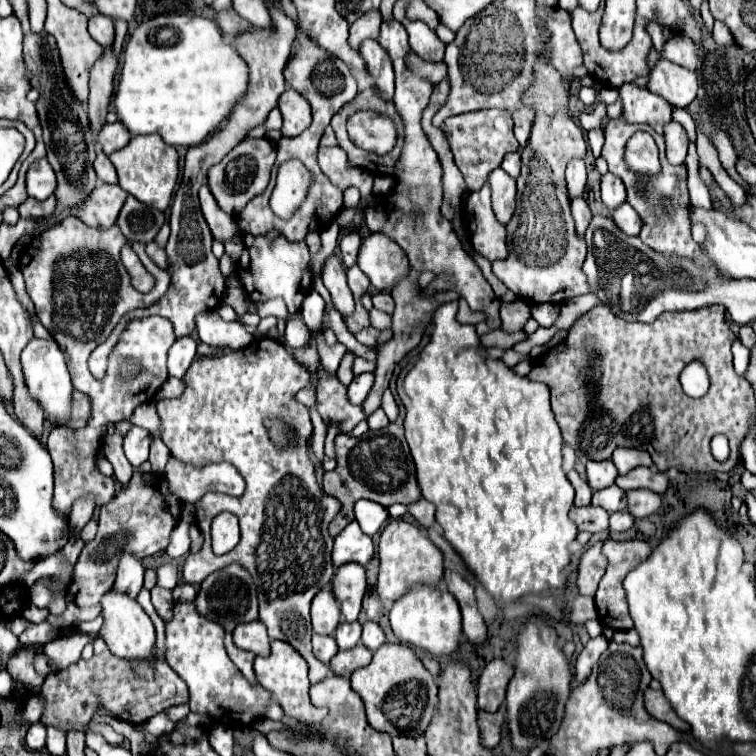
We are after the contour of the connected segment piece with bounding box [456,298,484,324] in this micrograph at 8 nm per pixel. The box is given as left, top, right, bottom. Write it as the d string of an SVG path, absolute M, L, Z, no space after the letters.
M460 298L460 300L458 300L458 314L456 314L456 320L458 320L458 322L462 322L462 324L478 324L478 322L484 322L482 314L480 314L480 312L470 310L464 298Z

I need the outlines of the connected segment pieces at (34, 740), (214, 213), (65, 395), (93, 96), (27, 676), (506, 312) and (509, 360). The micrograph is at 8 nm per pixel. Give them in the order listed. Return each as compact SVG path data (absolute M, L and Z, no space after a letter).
M42 722L38 724L32 724L26 732L26 738L24 738L24 744L30 748L30 750L42 750L46 746L46 726Z
M202 186L202 190L200 190L200 206L202 206L202 214L204 214L204 218L212 230L214 240L218 240L218 242L226 242L226 240L240 242L238 226L236 226L234 218L230 218L230 214L222 212L216 206L216 200L210 194L208 186Z
M32 338L28 346L22 350L22 368L24 368L24 378L30 394L40 402L44 408L46 416L54 416L58 422L56 424L66 424L70 416L70 400L72 400L72 382L70 374L66 368L64 352L58 348L54 338L42 340L42 338Z
M110 48L110 50L104 50L104 56L94 64L94 70L90 72L88 118L90 118L90 130L94 136L98 136L98 132L106 124L108 106L110 106L112 94L114 94L116 70L118 70L118 62Z
M22 648L22 650L18 650L16 654L10 656L10 660L6 664L6 670L8 670L8 674L10 674L14 681L19 680L25 686L39 690L45 677L34 670L34 658L36 656L38 656L36 650Z
M516 300L516 302L504 302L500 308L500 316L502 316L502 328L508 334L514 332L522 332L526 320L530 318L530 304L524 300Z
M508 348L508 350L504 350L504 354L502 354L502 358L500 358L500 360L502 360L502 362L504 362L506 366L510 366L510 368L512 368L512 366L514 366L516 362L520 362L520 360L525 360L529 358L530 355L524 356L516 352L514 348Z

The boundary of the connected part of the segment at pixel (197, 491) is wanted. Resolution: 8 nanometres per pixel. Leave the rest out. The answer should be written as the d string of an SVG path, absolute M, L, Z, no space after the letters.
M170 456L164 474L168 478L170 490L178 494L184 503L195 503L206 492L222 492L228 496L244 494L244 478L228 462L196 468Z

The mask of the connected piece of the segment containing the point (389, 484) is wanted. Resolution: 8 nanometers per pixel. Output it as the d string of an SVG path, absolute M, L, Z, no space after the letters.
M406 356L394 369L389 383L396 402L399 406L399 415L396 422L390 422L382 430L370 430L358 438L352 438L348 434L336 436L336 462L338 466L332 472L324 474L322 490L328 496L334 496L342 508L330 522L330 536L336 536L346 524L354 520L354 502L360 498L372 500L382 504L384 508L400 502L400 504L412 504L420 498L420 488L416 482L416 468L404 438L404 418L406 409L397 394L396 382L401 370L406 366L410 356Z

